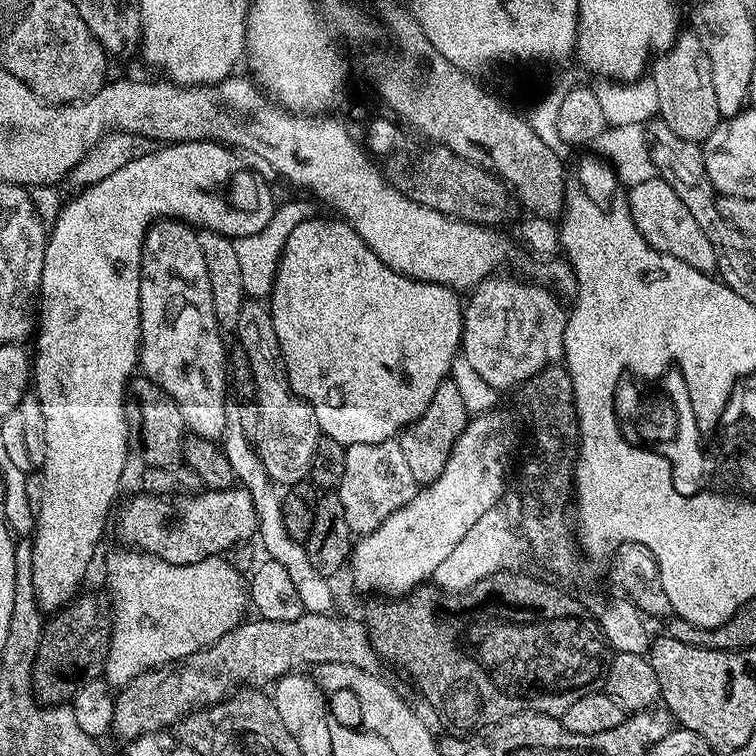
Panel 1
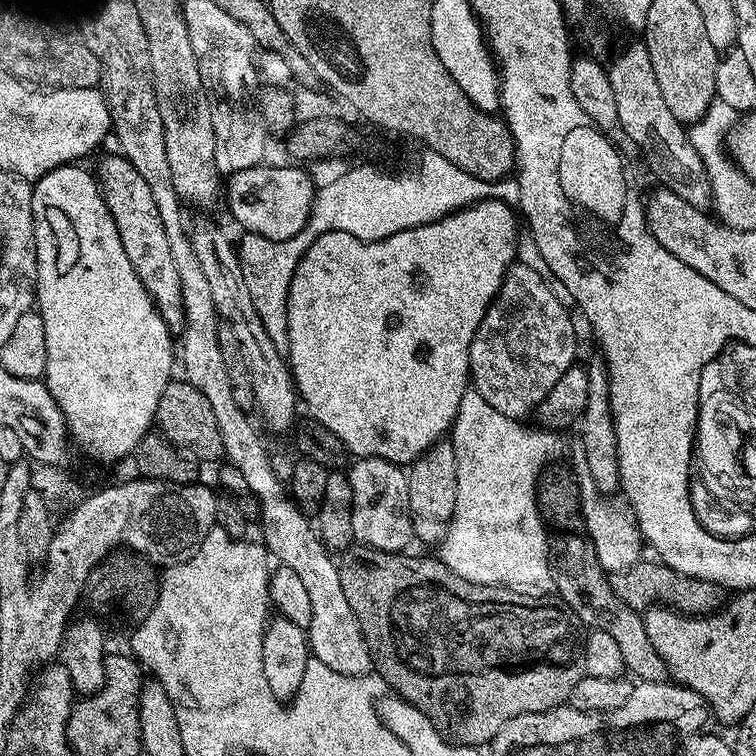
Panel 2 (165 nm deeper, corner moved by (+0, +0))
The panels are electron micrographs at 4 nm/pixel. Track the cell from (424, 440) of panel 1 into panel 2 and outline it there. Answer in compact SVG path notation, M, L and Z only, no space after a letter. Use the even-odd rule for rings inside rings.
M450 442L433 444L419 460L411 465L408 478L408 511L412 518L412 534L417 541L424 544L439 545L448 532L448 524L454 514L454 502L458 498L458 474L456 473L456 459L454 446Z

